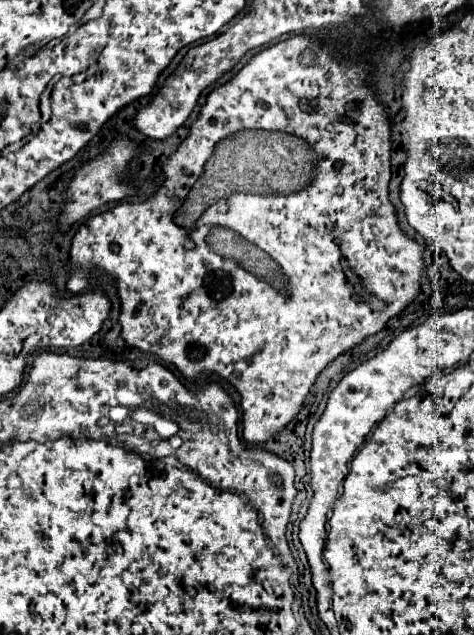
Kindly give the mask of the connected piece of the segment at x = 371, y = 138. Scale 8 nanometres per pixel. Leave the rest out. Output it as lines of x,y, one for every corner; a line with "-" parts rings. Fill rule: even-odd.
294,36
288,40
282,40
262,52
258,52
228,84
216,88
210,92
206,104
200,110
200,116
196,118
196,122
190,128
190,136
180,144
180,148
176,150
176,154
170,156
170,160
164,164
164,172
166,172
166,182
162,184
162,188
158,190
158,194
146,202
124,202
114,206
112,210
106,210
94,218
90,218
86,224
80,226
80,230
76,232
74,240
72,240
72,248
70,248
70,266
74,268
74,274
68,280
68,290
78,294
88,286
88,272
90,268
102,268
106,272
110,272
116,280
118,280
118,292
120,292
120,302
122,302
122,312
120,312
120,324
122,324
122,338
134,346
140,348
142,352
150,352
156,354
160,360
174,364
184,378
188,380
198,380
200,376
208,376
208,374
218,374
220,378
228,380
232,386
236,386
236,390
242,396
242,410
244,410
244,440
250,444
262,444
268,438
272,438
276,432
280,432
290,420
294,420
298,416
298,412
302,410
302,402
306,398
306,394
310,392
312,384
316,382
318,374
342,352
354,348
356,344
360,344
364,338
380,332
384,328
384,324
396,316
398,312
404,310
406,304
410,304
418,292
420,292
420,278
422,272
426,268
424,264
424,250
410,240
398,226
396,222
396,214
394,214
394,206
388,200
388,182
390,182
390,124
384,116
384,108
380,104
380,100
376,98
376,94
368,88
366,84
366,74
368,68
362,64
348,64
346,62
338,62
338,58
334,56
334,48
330,44
320,44
320,42
310,42
306,36
-
242,130
280,130
292,136
302,138
304,142
310,144
312,152
318,156
316,158
316,176
312,178
312,182
308,182
302,190
294,192
294,194
252,194
252,192
236,192
228,198
222,198
218,204
212,204
208,210
204,210
204,214
196,220
194,228
184,230
182,226
178,226
174,222
174,214
176,210
182,206
186,194
190,192
190,188
196,184
196,180
200,178
204,164
210,160
210,156
214,154
214,148
220,140
234,136
236,132
-
212,226
224,226
230,228
234,232
238,232
242,238
246,238
250,244
256,244
258,248
262,248
268,254
280,254
280,272
289,282
290,295
272,288
268,282
256,278
254,274
250,274
248,270
244,270
236,260
232,258
222,258
220,254
212,252
212,248
206,244
206,236
210,234
-
190,238
194,242
194,248
184,248
184,240

